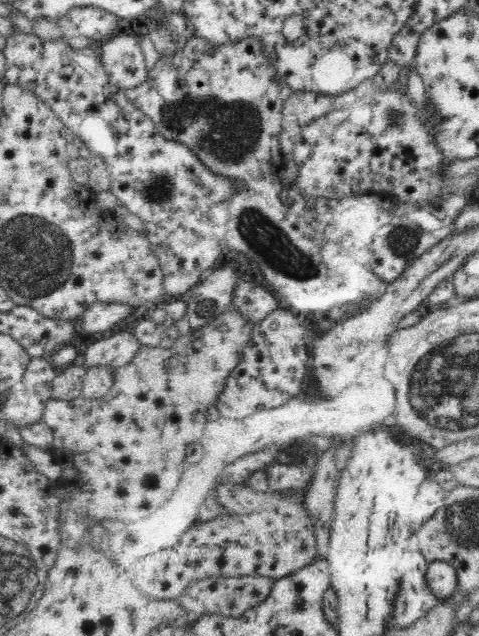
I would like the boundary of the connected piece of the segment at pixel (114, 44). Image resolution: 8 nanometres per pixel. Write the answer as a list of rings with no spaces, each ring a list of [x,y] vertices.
[[[126,28],[106,42],[97,45],[101,63],[109,79],[117,87],[137,87],[147,77],[141,45],[130,28]]]

